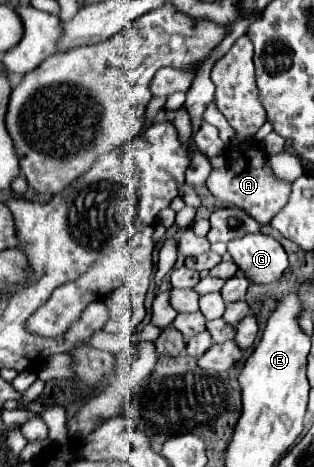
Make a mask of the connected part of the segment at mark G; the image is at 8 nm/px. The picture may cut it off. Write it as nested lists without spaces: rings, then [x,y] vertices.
[[[247,234],[233,240],[229,244],[229,254],[253,284],[271,284],[279,280],[289,264],[283,246],[265,234]]]

